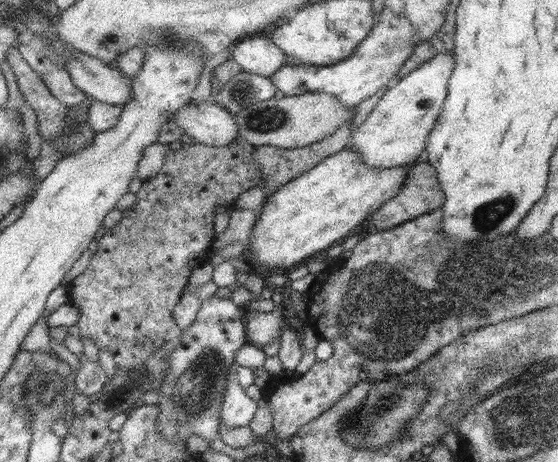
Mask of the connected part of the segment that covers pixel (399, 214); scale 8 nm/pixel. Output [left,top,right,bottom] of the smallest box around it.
[368,161,443,230]

